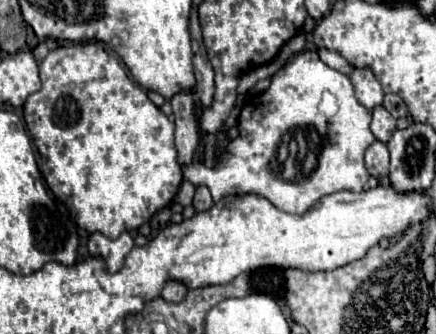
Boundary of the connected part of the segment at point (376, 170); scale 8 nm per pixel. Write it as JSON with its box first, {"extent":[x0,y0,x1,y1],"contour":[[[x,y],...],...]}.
{"extent":[364,142,388,178],"contour":[[[374,142],[372,146],[368,146],[366,156],[364,156],[364,164],[370,172],[370,176],[380,178],[382,174],[388,174],[388,148],[382,142]]]}

